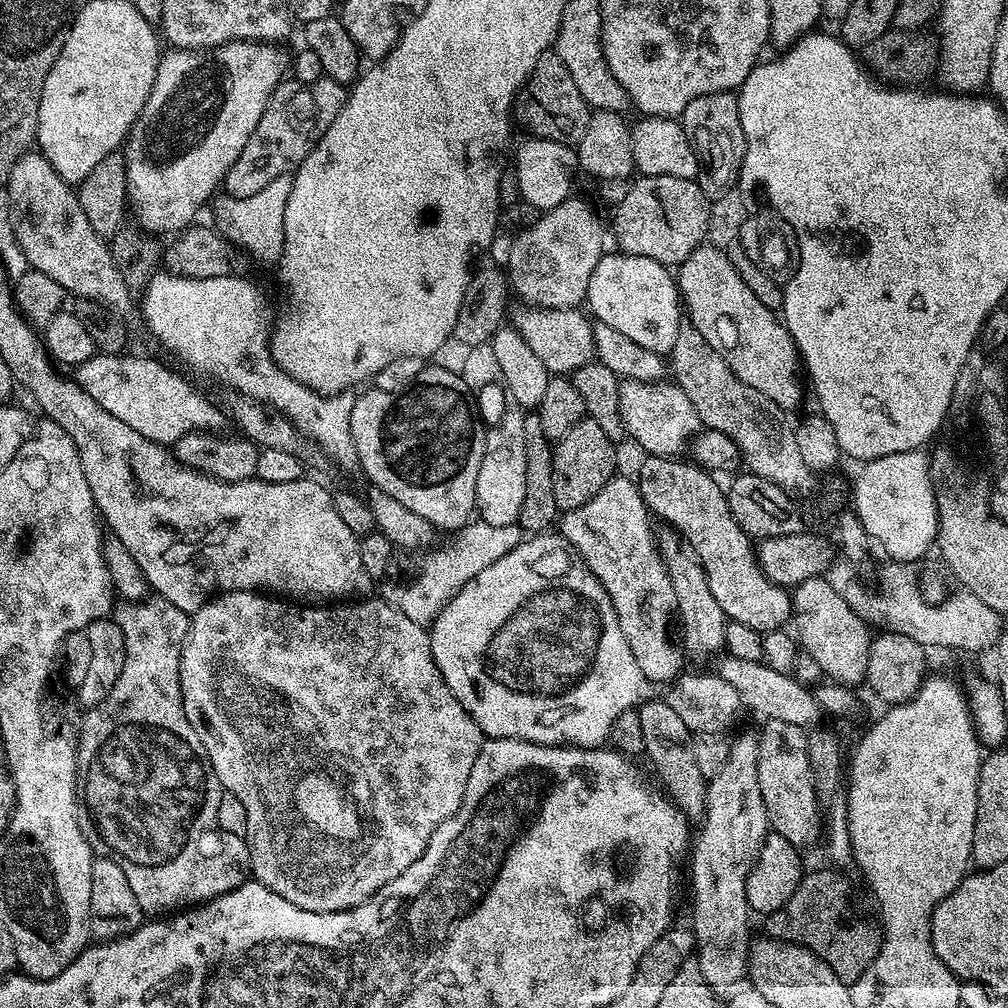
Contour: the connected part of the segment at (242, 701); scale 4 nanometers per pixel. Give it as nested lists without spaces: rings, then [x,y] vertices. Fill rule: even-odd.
[[[259,591],[216,594],[197,612],[191,613],[188,636],[184,639],[180,655],[184,713],[196,728],[221,789],[240,800],[244,807],[251,875],[265,884],[269,892],[286,898],[286,902],[302,910],[341,912],[369,900],[378,889],[386,886],[386,882],[398,878],[398,874],[402,874],[406,866],[414,863],[426,850],[428,839],[438,825],[446,822],[446,818],[462,806],[466,782],[470,778],[470,770],[474,770],[474,758],[478,758],[486,739],[462,702],[454,698],[450,686],[446,686],[434,662],[430,635],[425,625],[410,622],[410,618],[406,618],[406,614],[398,611],[387,599],[364,599],[368,598],[320,606],[324,608],[303,608],[300,605],[303,603],[273,598]]]

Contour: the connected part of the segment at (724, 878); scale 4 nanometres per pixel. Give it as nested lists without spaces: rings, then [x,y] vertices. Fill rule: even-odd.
[[[759,735],[740,736],[737,740],[733,739],[728,745],[728,757],[726,758],[726,766],[722,766],[722,770],[718,770],[716,776],[711,777],[707,781],[708,796],[705,798],[705,812],[702,823],[699,825],[700,833],[695,833],[694,843],[690,848],[690,856],[692,852],[692,921],[690,927],[696,933],[696,951],[694,959],[696,965],[702,970],[702,978],[706,978],[706,982],[717,993],[727,993],[736,987],[745,979],[746,969],[748,967],[748,949],[750,947],[750,935],[748,936],[748,916],[750,917],[750,909],[748,899],[746,898],[746,878],[750,874],[750,870],[754,866],[754,862],[758,858],[758,854],[762,850],[762,842],[768,837],[770,827],[766,814],[766,805],[762,800],[762,791],[758,780],[758,758],[759,758]]]

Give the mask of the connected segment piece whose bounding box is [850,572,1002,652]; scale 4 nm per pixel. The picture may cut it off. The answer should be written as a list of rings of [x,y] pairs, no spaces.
[[[892,572],[880,584],[880,592],[856,592],[850,596],[853,608],[859,610],[865,621],[877,629],[906,634],[914,642],[932,648],[961,648],[964,652],[984,652],[995,649],[1002,616],[992,612],[982,598],[972,592],[956,590],[948,594],[940,604],[928,604],[921,592],[921,585],[911,580],[904,572]]]

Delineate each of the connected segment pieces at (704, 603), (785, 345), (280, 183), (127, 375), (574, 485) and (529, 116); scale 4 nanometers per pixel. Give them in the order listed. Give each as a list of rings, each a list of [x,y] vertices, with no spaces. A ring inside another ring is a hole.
[[[664,530],[664,533],[659,533],[658,547],[664,565],[668,568],[670,582],[674,582],[676,608],[678,616],[680,612],[680,624],[684,627],[683,647],[687,655],[712,656],[716,651],[719,653],[724,646],[729,619],[725,616],[722,606],[718,606],[714,594],[710,594],[710,582],[706,582],[706,574],[700,561],[689,551],[680,533],[675,530]]]
[[[705,242],[695,248],[678,268],[678,287],[682,297],[683,307],[688,307],[687,319],[695,327],[706,342],[714,348],[728,364],[730,370],[746,386],[760,391],[764,397],[777,409],[796,408],[804,396],[804,388],[800,385],[802,380],[802,361],[800,352],[796,348],[794,338],[788,333],[783,319],[773,309],[762,306],[750,286],[742,282],[742,274],[734,270],[727,251],[723,247],[715,248],[711,242]]]
[[[286,175],[274,178],[270,186],[258,190],[258,194],[250,194],[250,198],[217,195],[211,205],[212,212],[216,215],[215,227],[231,244],[243,250],[249,257],[252,255],[264,264],[275,265],[284,252],[284,219],[291,189],[292,176]]]
[[[97,354],[85,360],[83,364],[75,369],[74,379],[76,383],[81,384],[86,390],[86,394],[90,394],[90,398],[94,398],[94,402],[98,402],[98,406],[102,406],[102,410],[114,414],[114,418],[119,418],[122,422],[126,422],[126,426],[130,426],[130,430],[138,430],[138,434],[142,434],[142,438],[150,438],[155,444],[171,446],[179,436],[191,432],[193,430],[220,430],[223,429],[223,424],[226,416],[220,413],[220,408],[216,404],[211,404],[198,389],[192,384],[187,384],[182,377],[176,372],[171,372],[164,364],[159,364],[156,360],[151,360],[148,356],[128,356],[129,354]]]
[[[599,419],[579,420],[561,440],[555,441],[552,457],[554,458],[554,498],[560,510],[583,508],[612,479],[616,468],[616,448],[612,445],[612,436],[602,431]]]
[[[545,54],[536,63],[536,69],[528,77],[528,83],[521,88],[514,105],[514,116],[529,128],[533,137],[552,139],[575,146],[580,143],[582,134],[586,134],[586,126],[590,109],[588,103],[578,94],[578,86],[574,86],[574,78],[570,78],[570,70],[554,54]]]

